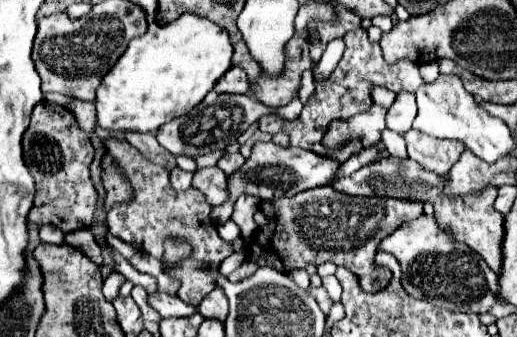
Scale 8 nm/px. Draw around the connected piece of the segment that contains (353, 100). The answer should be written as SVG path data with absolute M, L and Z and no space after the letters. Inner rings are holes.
M374 61L374 67L336 67L326 81L314 83L316 85L314 95L308 99L302 113L294 121L286 121L278 115L264 115L258 119L260 131L266 131L270 135L284 131L290 137L290 145L316 151L316 153L324 153L322 139L324 139L324 133L330 121L350 119L366 111L372 105L372 99L370 99L372 85L382 85L382 87L396 91L396 79L422 79L422 77L418 73L418 65L412 61L398 61L396 65L390 65L390 67L384 61Z

